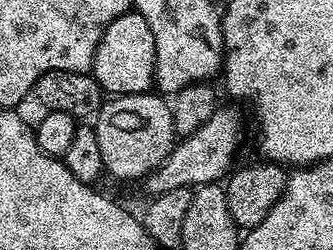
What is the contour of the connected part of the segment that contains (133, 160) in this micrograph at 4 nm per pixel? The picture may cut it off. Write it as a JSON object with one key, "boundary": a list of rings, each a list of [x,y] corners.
{"boundary":[[[152,91],[125,93],[105,100],[95,114],[94,128],[102,151],[103,172],[120,181],[139,182],[153,173],[168,158],[178,137],[172,122],[171,104]]]}

